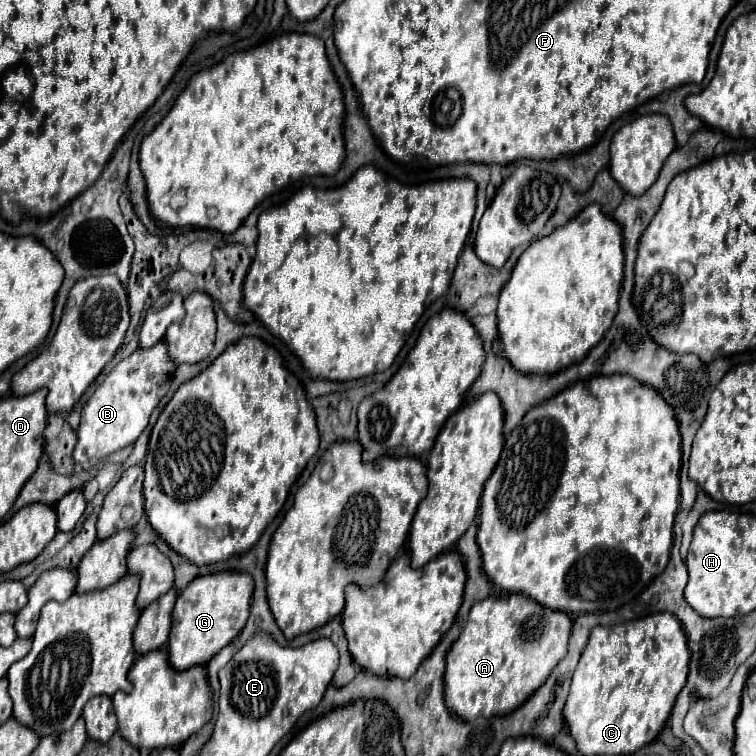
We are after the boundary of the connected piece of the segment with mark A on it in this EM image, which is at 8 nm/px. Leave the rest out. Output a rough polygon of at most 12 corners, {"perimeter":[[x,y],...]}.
{"perimeter":[[524,594],[472,606],[446,654],[466,722],[524,704],[566,656],[572,618]]}

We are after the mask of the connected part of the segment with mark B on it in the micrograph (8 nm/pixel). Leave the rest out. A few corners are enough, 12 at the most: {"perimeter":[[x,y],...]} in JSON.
{"perimeter":[[168,344],[138,348],[82,408],[76,464],[134,444],[168,392]]}

